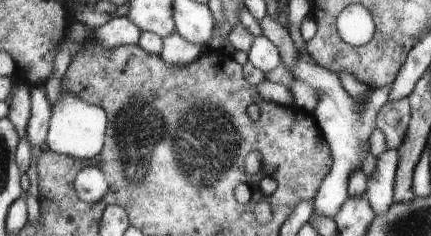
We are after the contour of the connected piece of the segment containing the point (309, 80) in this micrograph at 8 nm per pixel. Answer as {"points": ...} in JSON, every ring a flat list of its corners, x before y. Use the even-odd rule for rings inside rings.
{"points":[[299,60,296,65,290,66,289,70,297,81,311,85,318,92,314,117,321,134,331,147,333,164,313,199,313,211,315,215,333,219,349,197,348,184,351,175,355,171,361,170,362,157,370,152,369,137,376,128,376,116,379,110,389,101,390,86,387,85,381,90,372,91,370,99,363,106,343,88,338,74,329,71,327,67]]}

